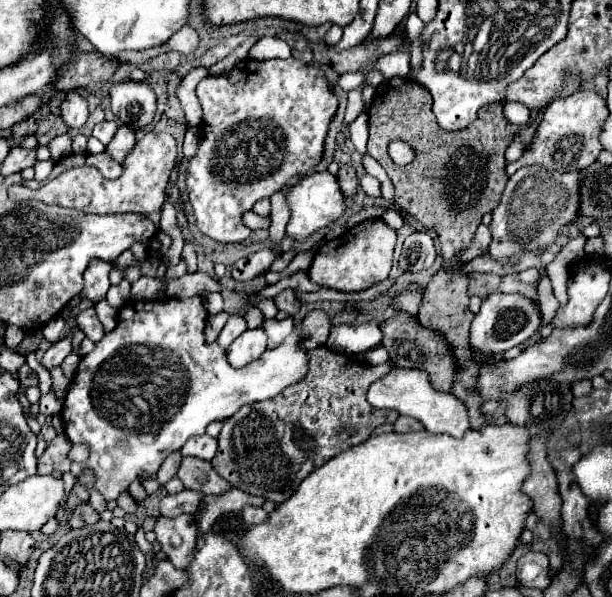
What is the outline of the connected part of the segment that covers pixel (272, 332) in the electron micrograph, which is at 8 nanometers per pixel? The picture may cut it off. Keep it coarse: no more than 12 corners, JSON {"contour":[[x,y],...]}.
{"contour":[[291,317],[265,319],[267,345],[273,349],[295,329]]}

